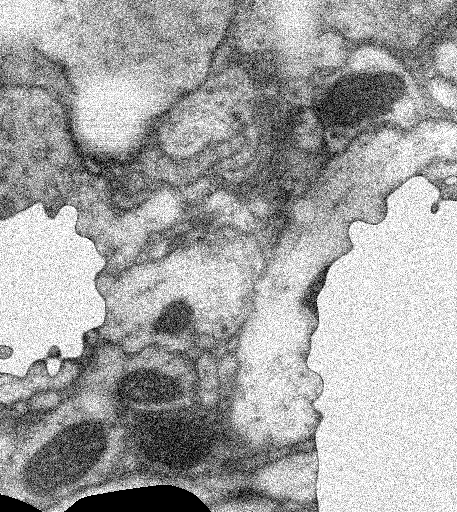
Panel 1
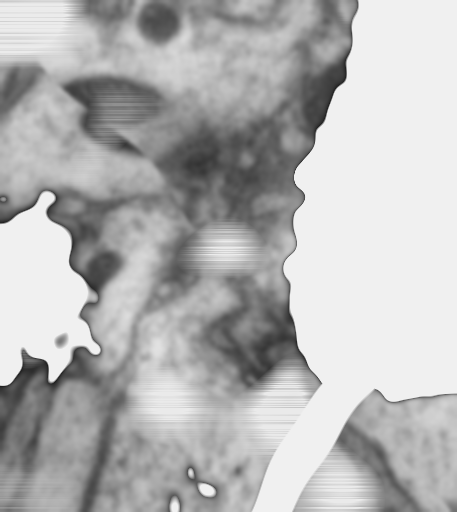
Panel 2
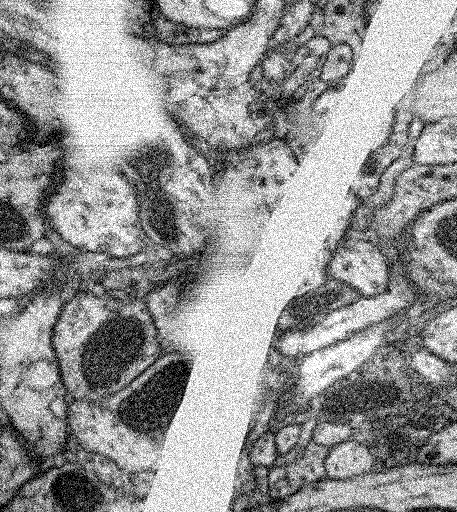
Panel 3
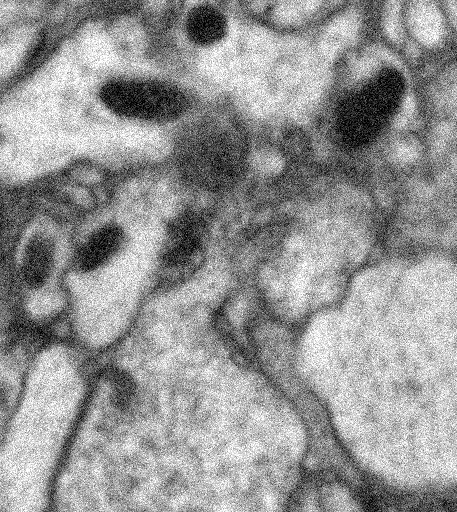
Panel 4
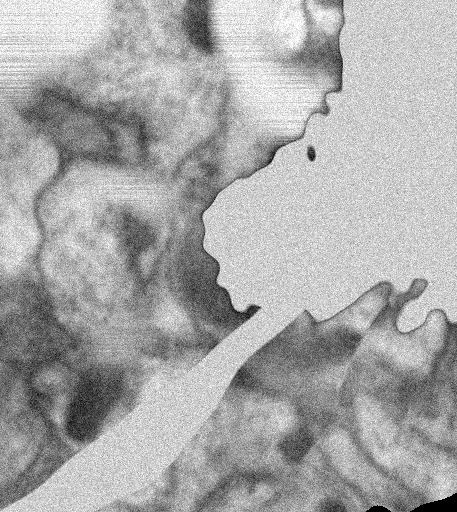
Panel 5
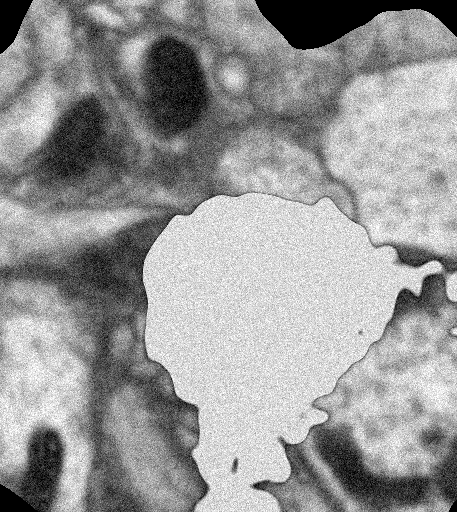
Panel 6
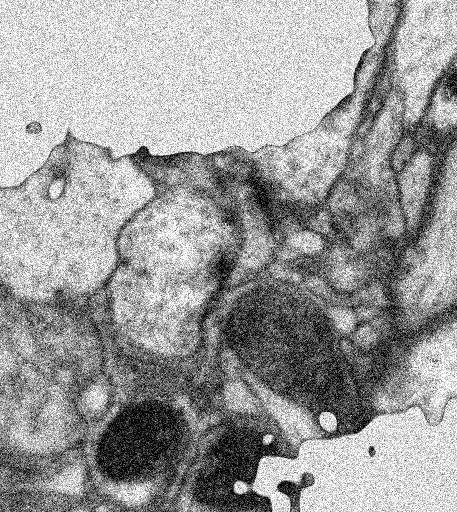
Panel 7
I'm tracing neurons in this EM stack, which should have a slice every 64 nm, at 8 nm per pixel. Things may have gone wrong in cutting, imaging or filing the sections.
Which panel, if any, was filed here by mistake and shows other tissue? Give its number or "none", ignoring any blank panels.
3

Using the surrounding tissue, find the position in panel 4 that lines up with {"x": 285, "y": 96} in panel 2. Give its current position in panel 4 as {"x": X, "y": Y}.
{"x": 325, "y": 111}

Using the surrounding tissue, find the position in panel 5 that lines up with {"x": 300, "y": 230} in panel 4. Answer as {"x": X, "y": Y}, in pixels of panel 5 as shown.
{"x": 108, "y": 260}

